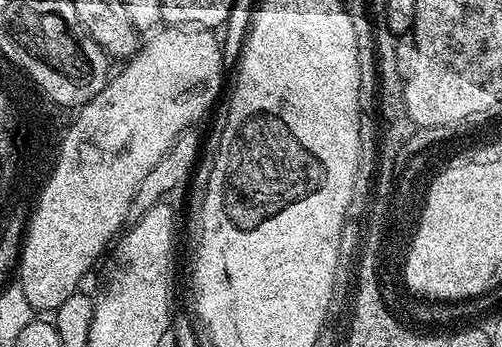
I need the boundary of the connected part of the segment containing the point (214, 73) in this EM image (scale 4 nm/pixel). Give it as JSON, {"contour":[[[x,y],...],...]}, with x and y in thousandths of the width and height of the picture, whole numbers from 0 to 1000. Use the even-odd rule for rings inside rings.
{"contour":[[[408,89],[347,92],[341,104],[327,107],[325,115],[299,115],[293,127],[289,118],[275,147],[241,187],[243,210],[235,222],[229,216],[217,233],[217,242],[211,245],[211,254],[201,256],[187,282],[153,314],[149,334],[155,337],[149,340],[147,360],[141,363],[139,357],[129,372],[129,383],[122,398],[122,418],[114,432],[112,458],[106,470],[106,487],[98,499],[96,516],[82,533],[78,556],[80,565],[84,553],[80,588],[74,591],[70,585],[64,608],[58,614],[58,637],[42,700],[40,758],[32,772],[32,795],[36,790],[40,833],[54,853],[54,865],[68,893],[80,893],[80,888],[114,893],[145,841],[157,839],[161,818],[155,816],[169,801],[171,781],[195,746],[195,758],[205,746],[207,729],[221,712],[223,695],[245,666],[247,648],[253,643],[259,620],[259,585],[279,536],[279,524],[287,524],[287,513],[295,513],[303,478],[311,478],[311,467],[319,467],[319,455],[327,455],[327,444],[345,421],[357,386],[386,363],[386,354],[432,294],[434,274],[442,265],[442,150],[434,141],[432,110],[426,107],[432,101],[424,89]]]}

